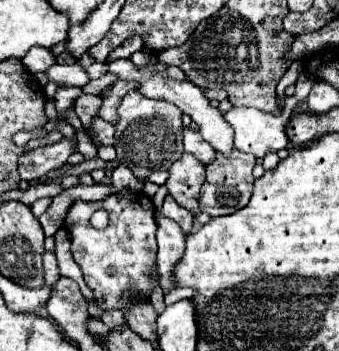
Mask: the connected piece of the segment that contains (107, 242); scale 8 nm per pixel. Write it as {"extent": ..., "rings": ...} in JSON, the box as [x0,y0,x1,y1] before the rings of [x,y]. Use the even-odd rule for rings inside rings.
{"extent":[65,191,157,311],"rings":[[[121,191],[95,203],[77,201],[67,213],[65,227],[71,235],[73,259],[81,267],[83,279],[87,287],[93,291],[95,301],[99,303],[101,309],[123,311],[135,299],[149,299],[151,291],[157,285],[151,279],[157,255],[157,221],[153,201],[143,191]],[[97,209],[105,209],[109,213],[109,223],[105,229],[91,227],[89,219],[91,213],[95,213]]]}

